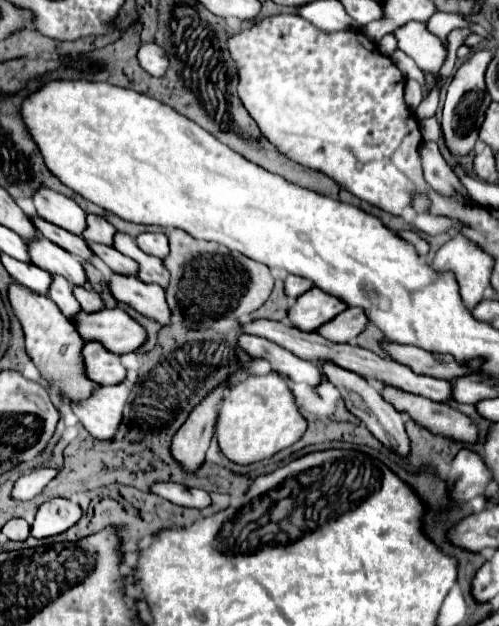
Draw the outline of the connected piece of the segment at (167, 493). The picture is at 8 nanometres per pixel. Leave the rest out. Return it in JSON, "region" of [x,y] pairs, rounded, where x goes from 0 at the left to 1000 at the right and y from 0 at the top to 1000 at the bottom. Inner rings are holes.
{"region":[[[331,770],[331,773],[311,773],[307,786],[319,789],[323,796],[367,808],[367,812],[415,812],[423,805],[423,796],[411,783],[395,783],[395,780],[371,780],[363,773],[347,773],[347,770]]]}

